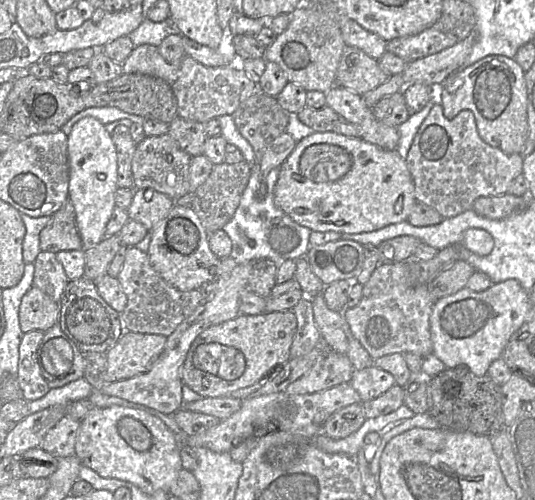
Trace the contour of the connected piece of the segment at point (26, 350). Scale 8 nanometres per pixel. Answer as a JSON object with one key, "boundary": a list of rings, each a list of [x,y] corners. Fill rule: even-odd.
{"boundary":[[[42,331],[26,332],[19,346],[17,379],[28,402],[42,398],[50,390],[38,363],[38,347],[43,337]]]}

